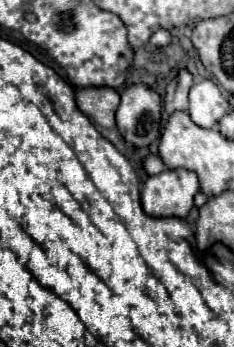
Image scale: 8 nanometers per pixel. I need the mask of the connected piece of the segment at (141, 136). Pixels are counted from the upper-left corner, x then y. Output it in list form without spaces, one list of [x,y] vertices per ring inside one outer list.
[[[132,84],[122,90],[122,100],[116,110],[116,126],[126,142],[142,148],[160,136],[160,96],[142,86]]]

